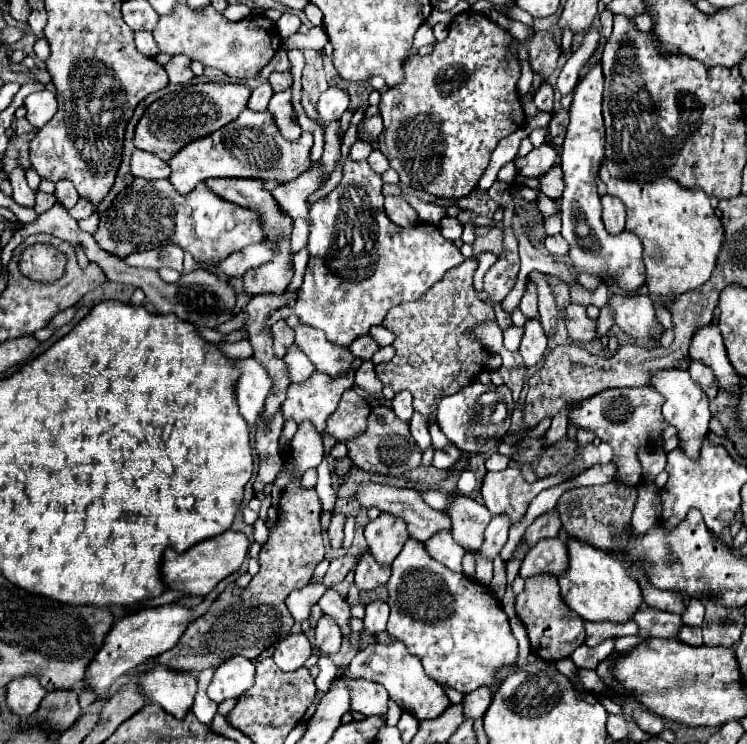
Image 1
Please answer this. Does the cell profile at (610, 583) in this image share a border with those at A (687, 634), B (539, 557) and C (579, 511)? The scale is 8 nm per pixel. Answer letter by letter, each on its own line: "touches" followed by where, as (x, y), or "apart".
A: apart
B: touches (568, 560)
C: touches (592, 545)

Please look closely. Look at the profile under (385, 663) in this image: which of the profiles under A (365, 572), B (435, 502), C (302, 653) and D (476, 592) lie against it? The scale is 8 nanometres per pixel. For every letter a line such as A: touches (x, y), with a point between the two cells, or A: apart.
A: apart
B: apart
C: apart
D: touches (420, 660)

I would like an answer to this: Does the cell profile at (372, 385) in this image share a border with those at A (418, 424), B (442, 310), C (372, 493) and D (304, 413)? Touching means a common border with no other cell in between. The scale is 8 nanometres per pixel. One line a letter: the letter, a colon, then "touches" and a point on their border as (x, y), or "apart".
A: apart
B: touches (378, 376)
C: apart
D: touches (353, 377)

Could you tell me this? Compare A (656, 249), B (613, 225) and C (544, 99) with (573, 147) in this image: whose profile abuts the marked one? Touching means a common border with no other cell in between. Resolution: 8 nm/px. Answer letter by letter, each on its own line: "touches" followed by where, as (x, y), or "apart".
A: touches (641, 251)
B: touches (602, 220)
C: apart

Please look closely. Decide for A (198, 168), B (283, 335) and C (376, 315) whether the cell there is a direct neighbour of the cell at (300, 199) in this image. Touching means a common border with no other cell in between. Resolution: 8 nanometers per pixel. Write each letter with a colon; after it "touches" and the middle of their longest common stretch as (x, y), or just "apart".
A: touches (296, 177)
B: apart
C: touches (309, 215)

